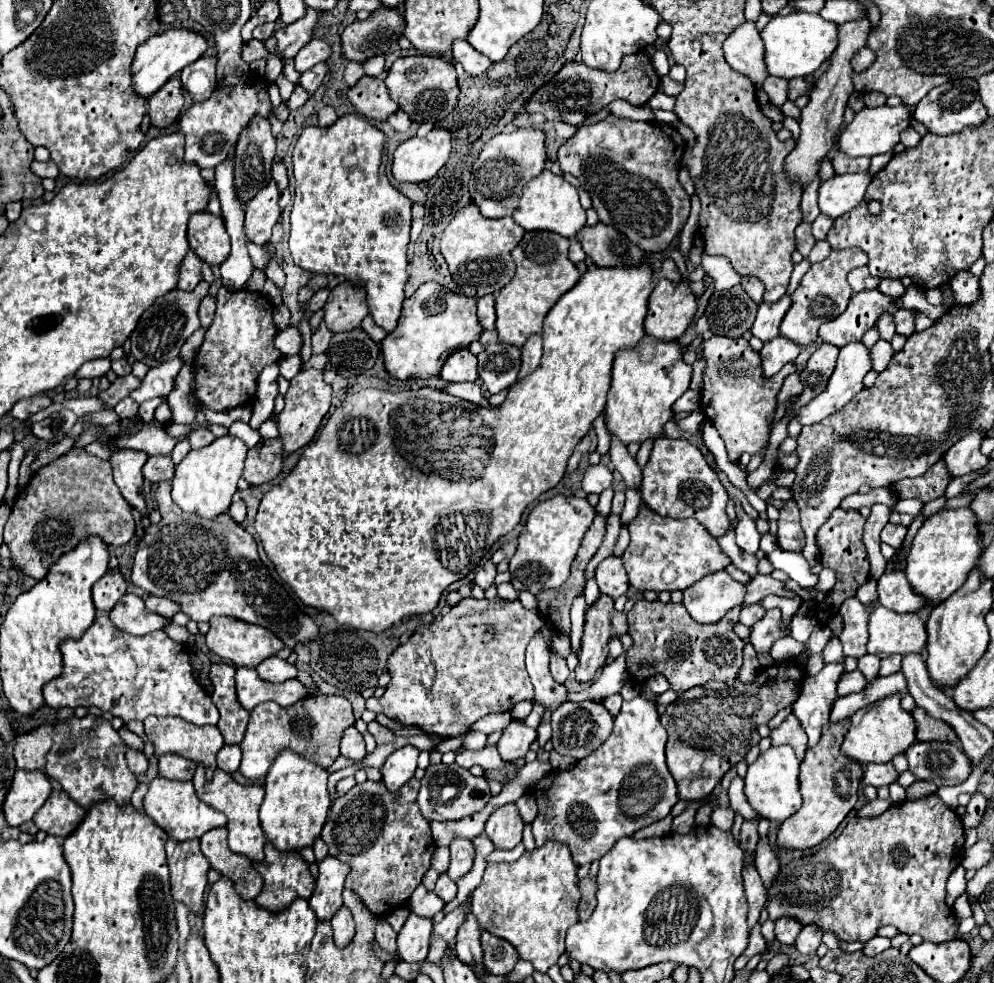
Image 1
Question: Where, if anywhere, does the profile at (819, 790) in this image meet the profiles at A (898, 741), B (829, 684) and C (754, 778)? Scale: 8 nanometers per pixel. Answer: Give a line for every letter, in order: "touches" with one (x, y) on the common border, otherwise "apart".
A: touches (844, 754)
B: touches (820, 738)
C: touches (800, 795)

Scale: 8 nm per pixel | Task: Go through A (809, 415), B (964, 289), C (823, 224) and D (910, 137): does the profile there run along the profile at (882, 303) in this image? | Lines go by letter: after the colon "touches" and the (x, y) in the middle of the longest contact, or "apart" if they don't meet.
A: touches (850, 342)
B: apart
C: apart
D: apart

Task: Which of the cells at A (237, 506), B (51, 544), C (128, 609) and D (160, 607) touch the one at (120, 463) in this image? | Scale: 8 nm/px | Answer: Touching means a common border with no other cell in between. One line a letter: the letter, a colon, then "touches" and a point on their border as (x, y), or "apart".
A: apart
B: touches (117, 485)
C: apart
D: apart

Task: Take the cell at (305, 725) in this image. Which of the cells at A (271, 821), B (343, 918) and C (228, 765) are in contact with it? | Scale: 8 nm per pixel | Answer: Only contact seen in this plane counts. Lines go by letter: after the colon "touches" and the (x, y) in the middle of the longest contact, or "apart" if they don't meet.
A: touches (299, 754)
B: apart
C: touches (241, 755)

